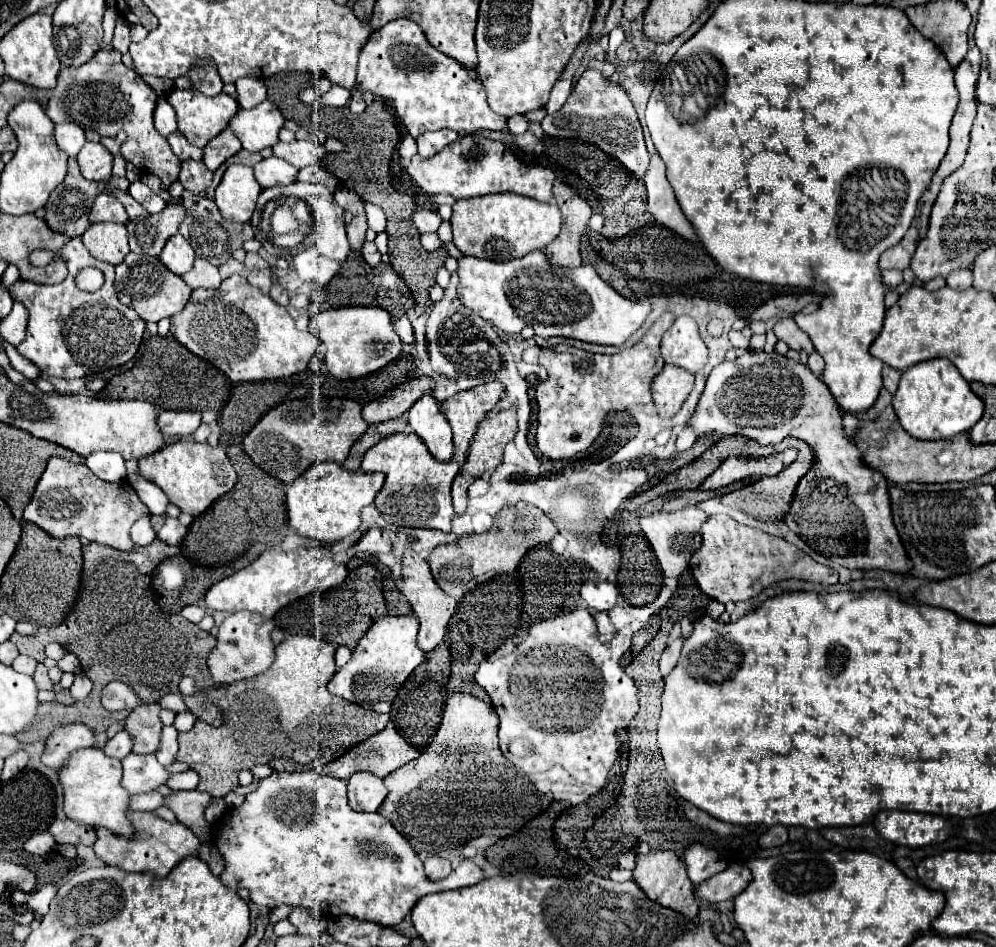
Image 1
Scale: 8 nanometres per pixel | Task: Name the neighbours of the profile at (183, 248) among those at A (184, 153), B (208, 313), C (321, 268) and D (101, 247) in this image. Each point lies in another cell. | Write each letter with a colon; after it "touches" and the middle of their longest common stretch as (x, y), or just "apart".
A: apart
B: apart
C: apart
D: apart

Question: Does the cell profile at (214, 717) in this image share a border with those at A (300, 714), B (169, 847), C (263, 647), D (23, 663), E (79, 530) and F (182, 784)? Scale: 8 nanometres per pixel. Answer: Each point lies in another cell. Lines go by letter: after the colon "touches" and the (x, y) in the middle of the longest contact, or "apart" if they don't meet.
A: touches (218, 705)
B: apart
C: touches (209, 667)
D: touches (30, 656)
E: touches (113, 547)
F: apart

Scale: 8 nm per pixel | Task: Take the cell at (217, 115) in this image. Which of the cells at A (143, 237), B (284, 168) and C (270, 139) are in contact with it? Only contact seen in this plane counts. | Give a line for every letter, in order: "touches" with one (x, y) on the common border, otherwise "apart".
A: apart
B: apart
C: touches (233, 116)

